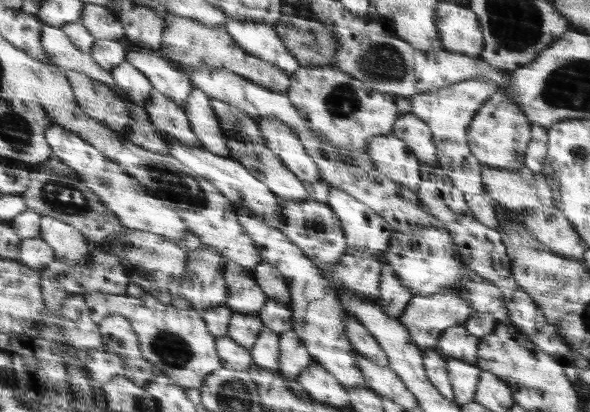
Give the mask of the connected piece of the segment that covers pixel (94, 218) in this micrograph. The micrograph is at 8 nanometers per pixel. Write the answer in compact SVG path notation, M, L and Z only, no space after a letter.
M56 155L49 159L48 163L32 167L32 187L25 193L24 203L30 210L36 210L44 215L52 215L80 228L94 248L96 245L102 245L124 233L122 231L124 225L122 225L120 217L98 199L98 195L92 191L80 173Z

